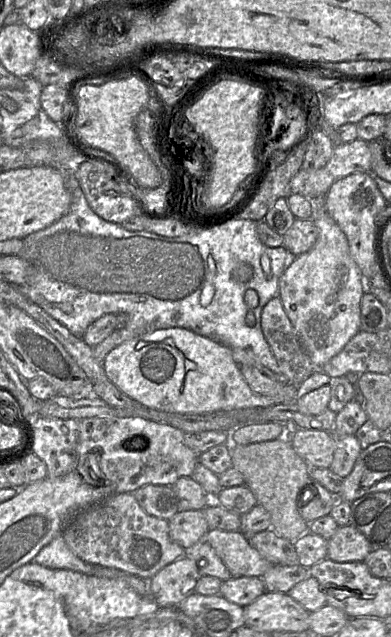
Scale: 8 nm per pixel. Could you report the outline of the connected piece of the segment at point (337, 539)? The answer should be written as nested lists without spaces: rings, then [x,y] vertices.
[[[351,525],[339,526],[328,539],[327,558],[335,562],[362,562],[374,550],[367,538]]]

